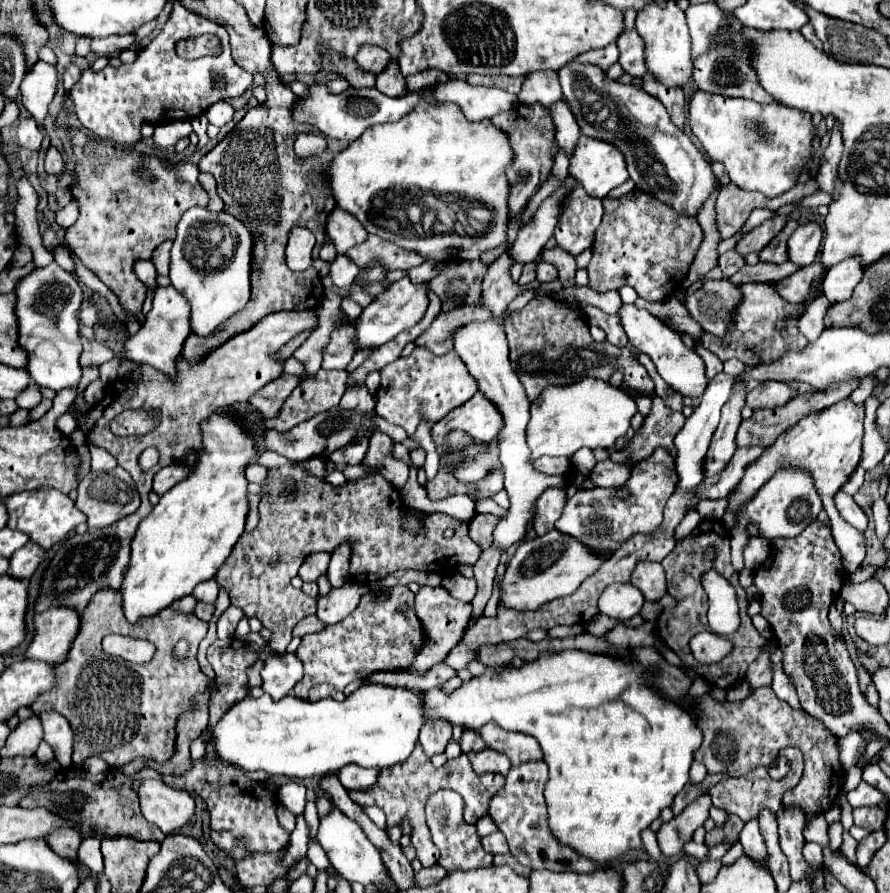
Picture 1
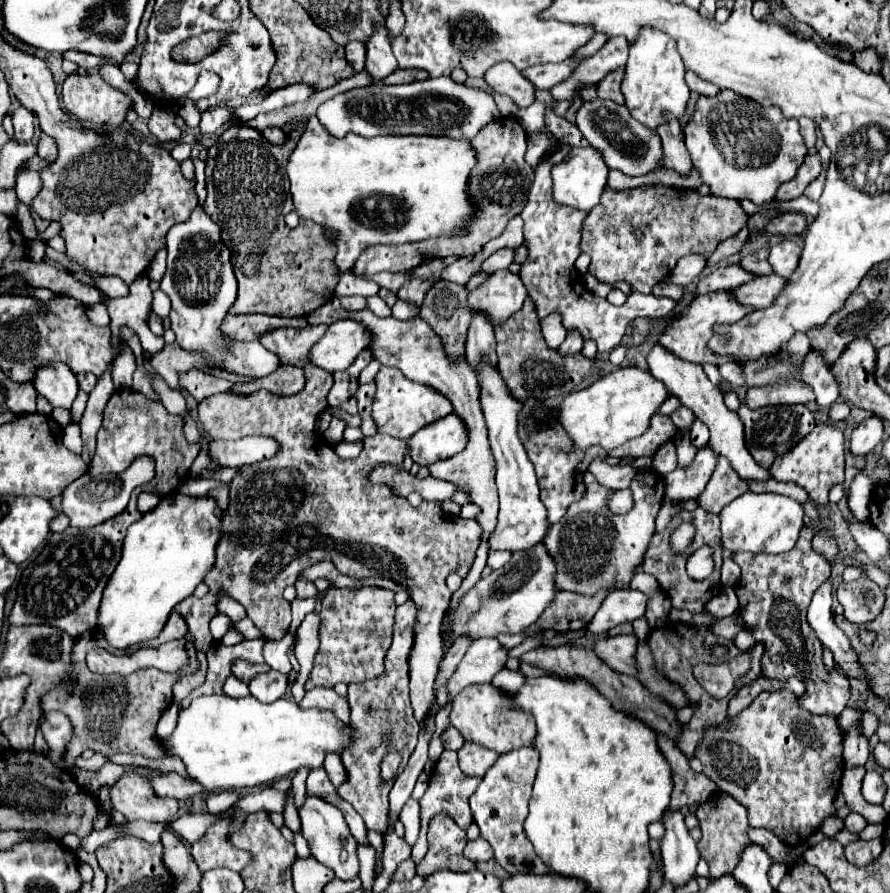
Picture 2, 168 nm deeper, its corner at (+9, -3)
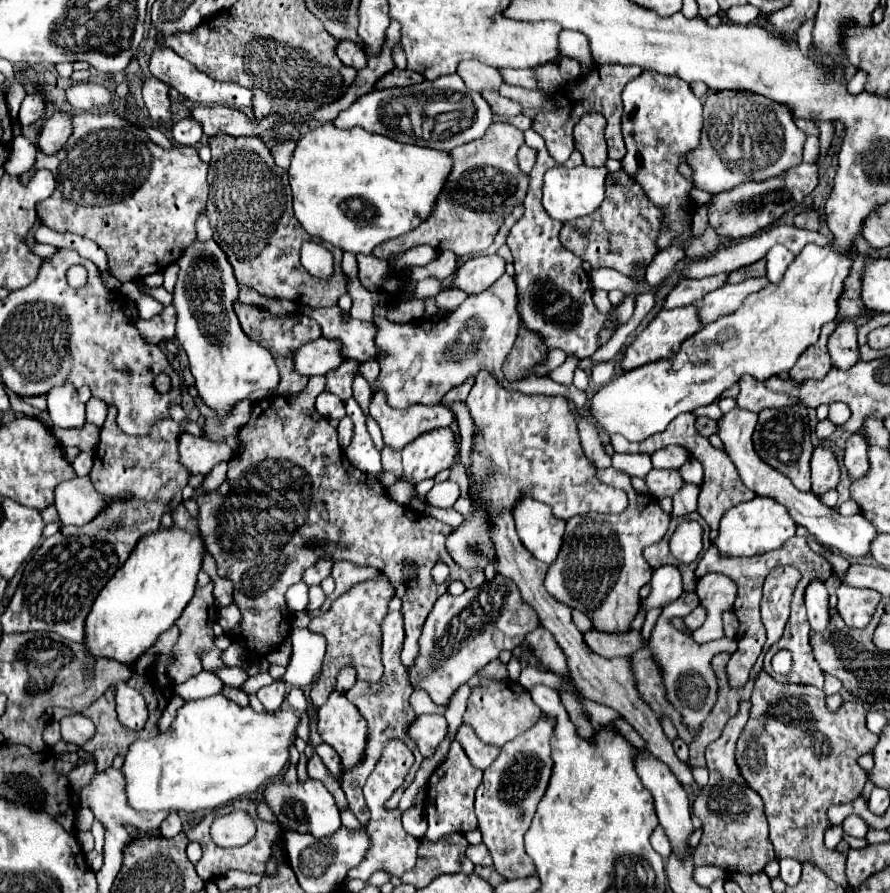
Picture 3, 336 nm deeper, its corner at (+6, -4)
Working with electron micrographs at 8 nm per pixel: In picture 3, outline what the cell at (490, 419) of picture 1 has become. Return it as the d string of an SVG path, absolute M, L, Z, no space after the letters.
M433 430L411 442L403 450L403 480L411 484L419 484L425 478L433 478L437 472L449 468L453 464L453 454L457 452L457 444L445 430Z

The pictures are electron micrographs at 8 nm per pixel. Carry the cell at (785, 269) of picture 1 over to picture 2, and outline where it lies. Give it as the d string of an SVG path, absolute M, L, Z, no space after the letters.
M738 263L734 265L728 265L728 267L720 267L716 271L712 271L708 277L700 279L698 287L696 287L696 293L698 295L704 295L704 293L710 293L710 291L732 291L752 279L756 279L758 275L754 273L748 273L746 269L742 269Z

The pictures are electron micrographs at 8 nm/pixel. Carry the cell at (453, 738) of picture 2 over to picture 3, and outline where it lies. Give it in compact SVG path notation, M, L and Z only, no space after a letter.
M423 714L417 716L407 728L411 740L415 740L419 752L429 758L433 756L439 742L447 736L447 720L439 714Z

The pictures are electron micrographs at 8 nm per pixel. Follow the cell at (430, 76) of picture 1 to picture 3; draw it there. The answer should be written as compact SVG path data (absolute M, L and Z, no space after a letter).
M391 70L389 74L385 74L385 78L381 78L377 84L375 84L375 90L381 90L381 88L395 88L395 86L411 86L411 84L417 84L421 82L423 76L417 74L417 72L411 72L411 70Z

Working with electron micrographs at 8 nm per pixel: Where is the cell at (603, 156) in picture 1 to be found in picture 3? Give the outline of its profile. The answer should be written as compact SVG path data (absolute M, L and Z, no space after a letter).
M585 164L575 166L575 168L565 168L565 166L555 166L549 172L545 172L545 184L543 184L543 208L553 220L559 222L569 222L581 216L587 216L601 206L603 196L605 196L605 174L607 168L589 168Z

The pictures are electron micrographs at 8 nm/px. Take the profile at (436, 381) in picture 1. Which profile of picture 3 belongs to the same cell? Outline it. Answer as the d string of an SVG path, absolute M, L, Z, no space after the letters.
M373 394L369 412L381 428L385 446L393 450L401 450L423 432L447 428L453 422L453 414L445 410L445 406L409 406L409 410L393 410L381 394Z

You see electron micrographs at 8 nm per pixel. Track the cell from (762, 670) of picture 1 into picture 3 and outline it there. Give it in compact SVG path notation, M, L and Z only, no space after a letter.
M749 702L741 704L737 718L729 720L721 738L707 746L707 768L709 784L693 802L693 814L703 822L703 838L695 848L697 866L715 864L727 872L757 874L767 862L775 860L773 844L769 842L769 824L765 818L765 806L761 796L745 782L735 762L735 744L749 718Z

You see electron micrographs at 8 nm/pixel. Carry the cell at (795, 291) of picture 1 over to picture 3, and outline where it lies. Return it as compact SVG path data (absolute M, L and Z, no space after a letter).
M747 278L739 284L725 284L713 292L705 294L705 298L701 300L701 306L699 306L699 322L705 326L723 314L731 314L733 310L737 310L741 306L745 296L761 290L767 284L769 284L767 278L757 278L757 280Z

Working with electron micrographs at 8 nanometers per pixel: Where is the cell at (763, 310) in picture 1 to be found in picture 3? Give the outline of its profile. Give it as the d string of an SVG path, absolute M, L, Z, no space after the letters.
M687 306L687 308L673 308L673 310L661 310L649 324L645 330L641 330L637 334L637 338L627 346L623 360L621 360L621 368L623 370L633 370L643 366L645 362L655 362L661 358L671 358L683 340L687 340L689 336L693 336L697 330L701 328L701 322L697 322L697 306Z

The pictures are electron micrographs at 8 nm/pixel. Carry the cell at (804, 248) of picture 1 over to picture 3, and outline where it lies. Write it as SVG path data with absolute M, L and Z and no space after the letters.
M773 246L765 258L767 258L767 280L771 284L777 284L783 280L783 274L795 256L789 254L785 246Z

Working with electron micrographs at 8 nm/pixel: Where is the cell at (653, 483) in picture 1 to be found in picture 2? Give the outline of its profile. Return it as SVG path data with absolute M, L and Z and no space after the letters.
M638 469L630 489L634 493L634 507L624 515L614 515L600 505L598 485L590 487L590 475L586 475L586 493L580 501L568 507L560 523L552 525L544 537L548 553L556 561L556 585L558 589L596 593L598 587L628 587L634 569L642 563L648 543L654 535L654 519L664 501L664 475L656 469Z

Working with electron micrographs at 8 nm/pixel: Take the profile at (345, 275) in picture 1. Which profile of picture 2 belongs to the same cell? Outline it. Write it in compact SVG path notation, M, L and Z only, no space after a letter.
M316 116L308 119L308 127L306 133L300 137L294 153L290 155L286 173L290 179L290 191L292 191L292 199L294 199L294 207L298 217L310 219L322 227L332 227L334 231L338 231L338 253L334 257L334 265L338 267L340 273L346 273L352 269L354 261L358 259L358 253L362 253L362 249L366 249L368 245L376 245L376 243L386 243L386 245L404 245L404 243L420 243L420 241L428 241L428 239L438 239L438 237L454 237L454 233L458 235L460 229L468 229L470 223L476 221L478 215L478 207L470 201L468 195L468 183L470 183L470 173L476 167L478 157L476 157L476 149L470 145L470 139L454 139L450 135L378 135L378 137L362 137L356 133L348 133L342 141L330 137L320 125Z

